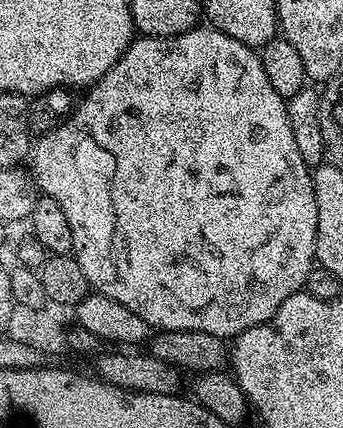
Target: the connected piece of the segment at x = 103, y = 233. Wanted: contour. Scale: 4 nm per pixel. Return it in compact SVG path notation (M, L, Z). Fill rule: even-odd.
M194 28L170 38L134 37L133 43L126 48L119 61L101 79L88 87L86 94L89 95L78 101L76 110L60 124L54 126L52 130L42 133L36 139L31 150L31 161L33 160L31 173L40 193L46 198L56 200L59 208L63 208L63 213L67 215L67 220L71 224L71 236L73 237L72 257L76 258L83 268L90 287L96 293L111 296L111 300L119 300L119 304L131 308L131 312L135 312L135 316L143 316L143 320L154 331L194 330L195 332L207 332L224 340L232 340L247 328L255 328L255 324L263 324L267 320L271 320L271 316L275 316L279 304L283 304L283 300L287 300L287 296L304 291L305 281L309 273L312 272L317 257L317 205L315 204L311 168L303 160L303 156L299 156L299 148L295 148L295 136L291 132L291 124L287 120L286 99L281 98L279 92L275 92L275 88L271 88L271 80L267 80L267 72L263 72L263 64L258 51L254 47L239 44L239 40L231 40L231 36L227 36L218 30L212 28L201 29Z

